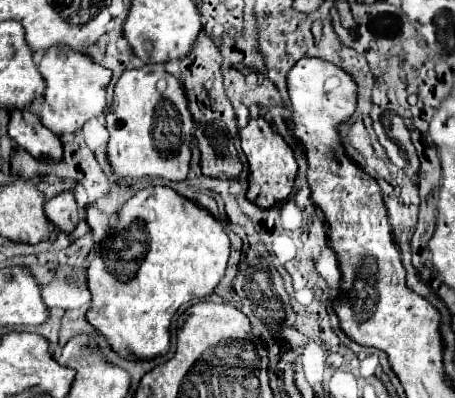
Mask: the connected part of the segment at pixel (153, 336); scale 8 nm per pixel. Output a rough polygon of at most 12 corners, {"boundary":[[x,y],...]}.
{"boundary":[[171,187],[137,193],[149,249],[85,319],[119,357],[169,349],[169,321],[223,279],[221,221]]}

